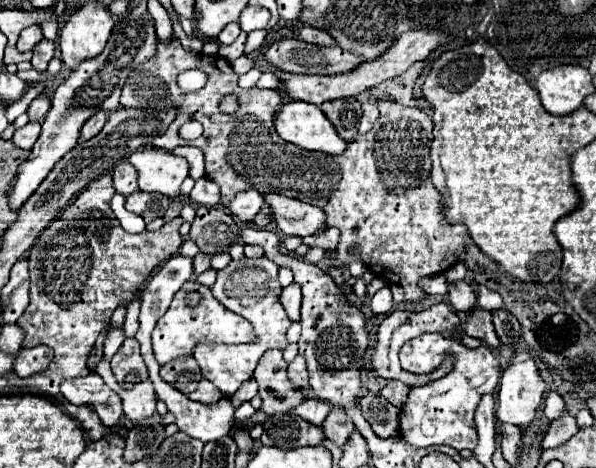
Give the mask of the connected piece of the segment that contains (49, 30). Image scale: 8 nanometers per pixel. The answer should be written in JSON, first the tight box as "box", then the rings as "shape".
{"box":[39,19,59,39],"shape":[[[47,19],[47,21],[41,21],[39,25],[41,25],[41,29],[43,29],[45,39],[57,39],[57,33],[59,33],[59,23],[57,23],[57,19]]]}

